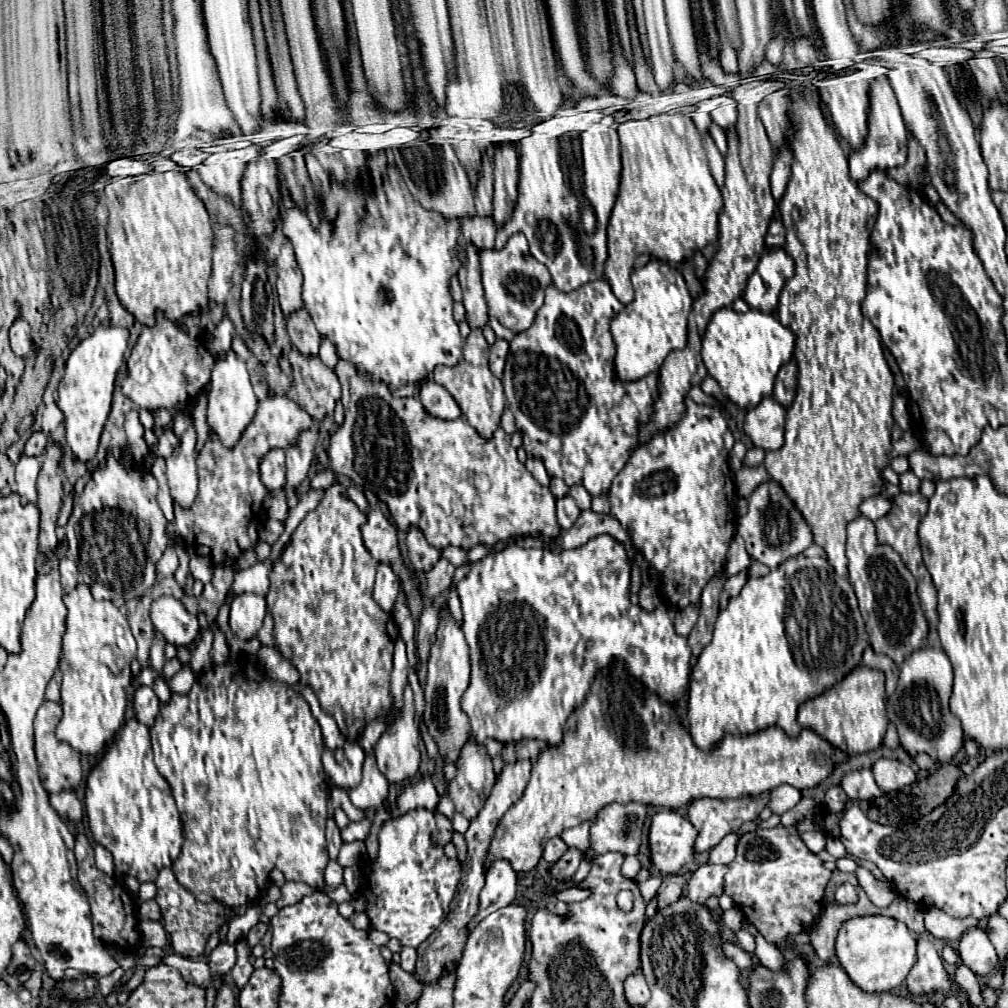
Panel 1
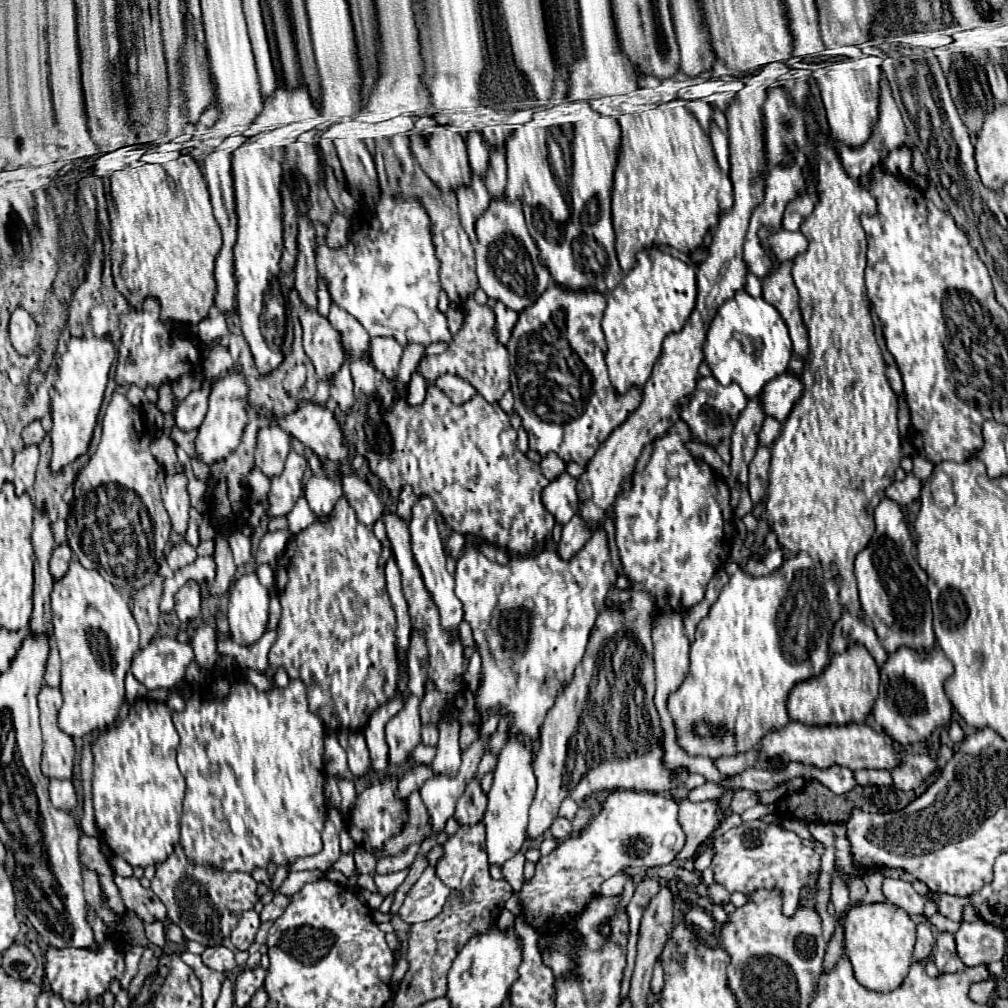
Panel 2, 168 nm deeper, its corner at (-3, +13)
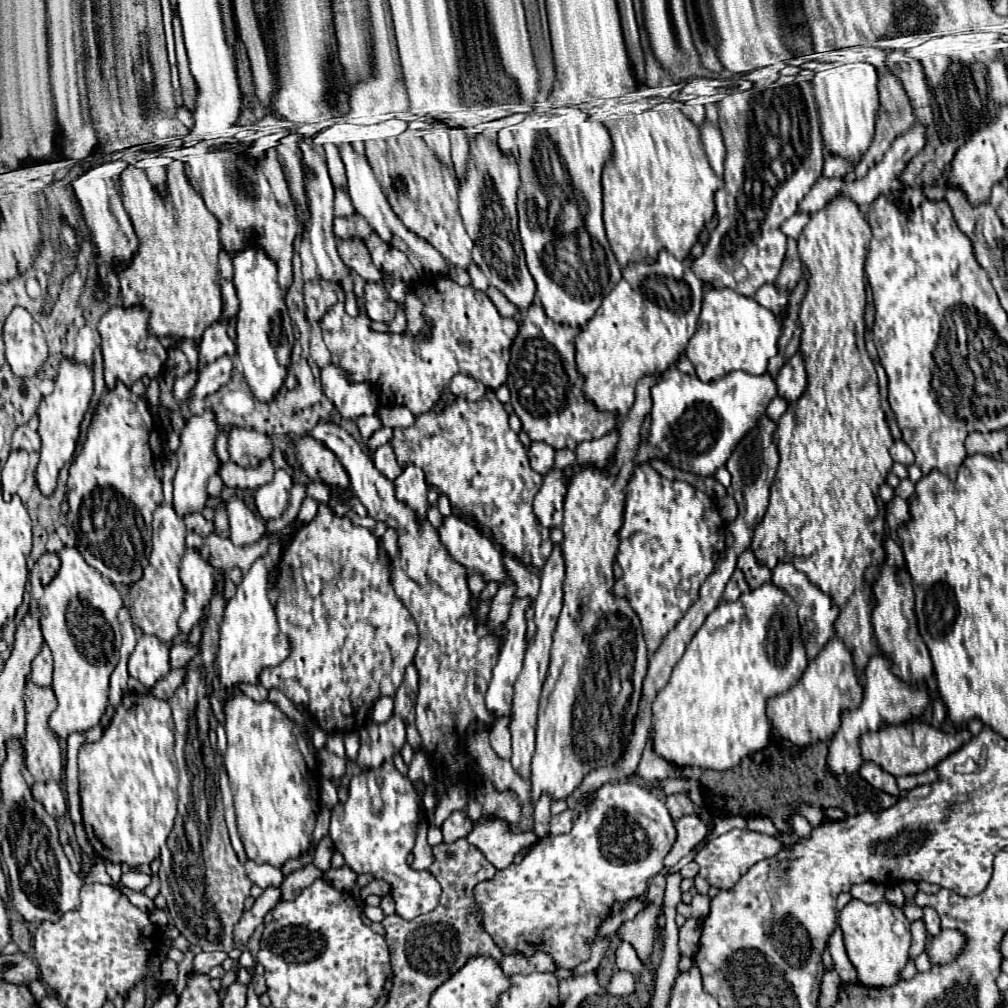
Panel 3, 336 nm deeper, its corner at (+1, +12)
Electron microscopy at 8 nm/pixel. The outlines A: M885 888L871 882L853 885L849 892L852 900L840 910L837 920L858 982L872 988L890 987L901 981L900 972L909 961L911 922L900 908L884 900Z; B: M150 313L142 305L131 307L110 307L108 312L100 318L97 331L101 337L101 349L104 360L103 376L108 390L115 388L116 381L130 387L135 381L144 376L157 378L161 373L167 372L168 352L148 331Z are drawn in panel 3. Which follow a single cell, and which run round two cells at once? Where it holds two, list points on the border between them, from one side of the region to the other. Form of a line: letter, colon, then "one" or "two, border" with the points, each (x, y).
A: two, border (852, 898), (868, 903), (883, 900)
B: one

